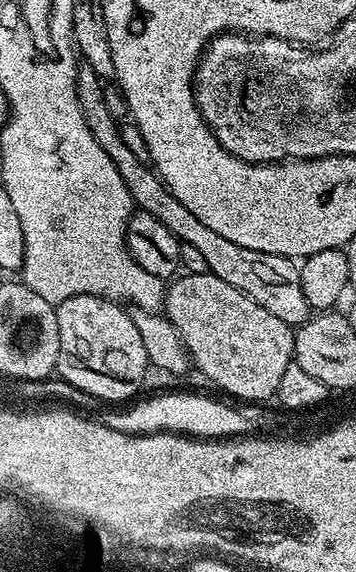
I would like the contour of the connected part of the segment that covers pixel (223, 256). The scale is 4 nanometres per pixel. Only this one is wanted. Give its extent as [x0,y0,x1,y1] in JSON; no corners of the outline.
[73,66,309,329]

